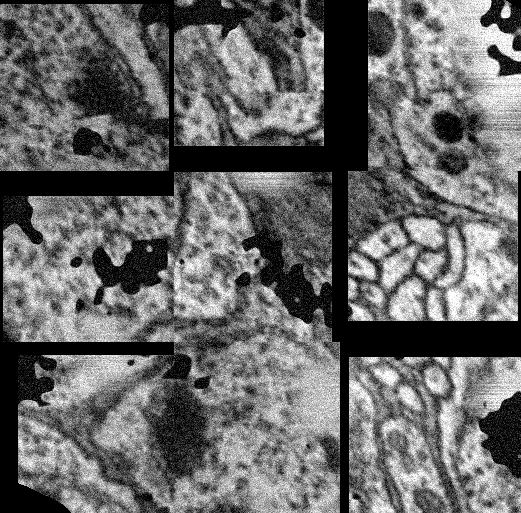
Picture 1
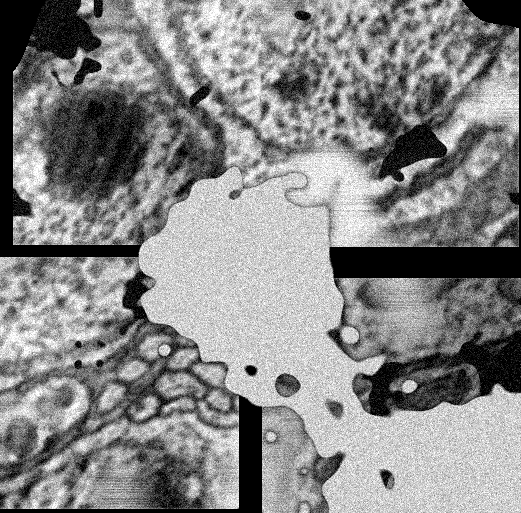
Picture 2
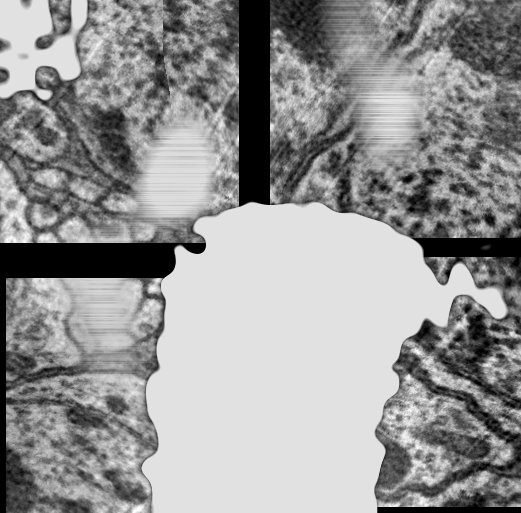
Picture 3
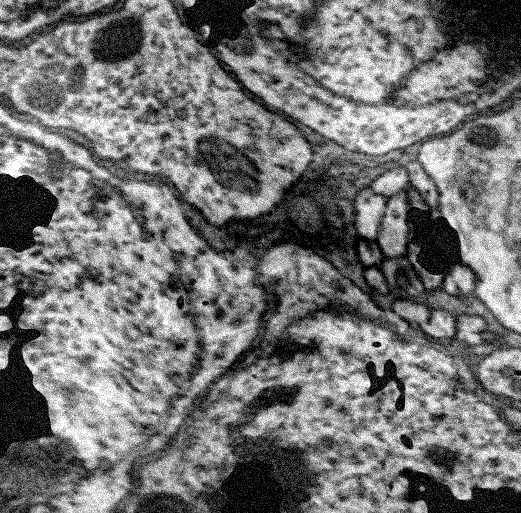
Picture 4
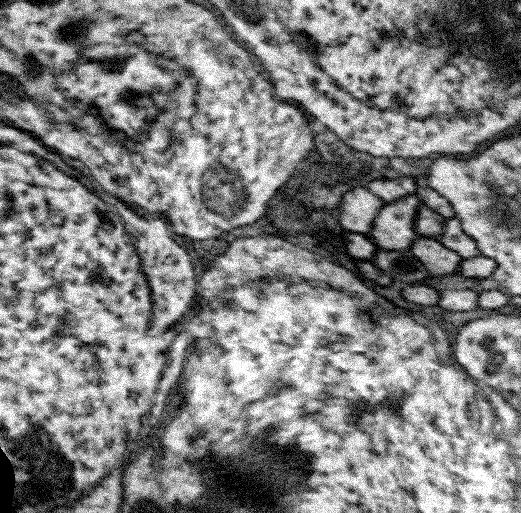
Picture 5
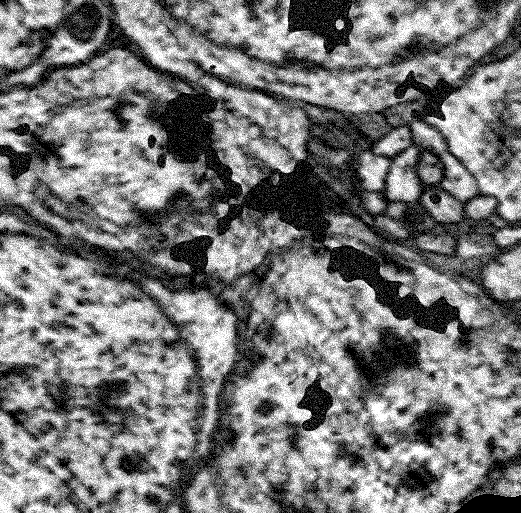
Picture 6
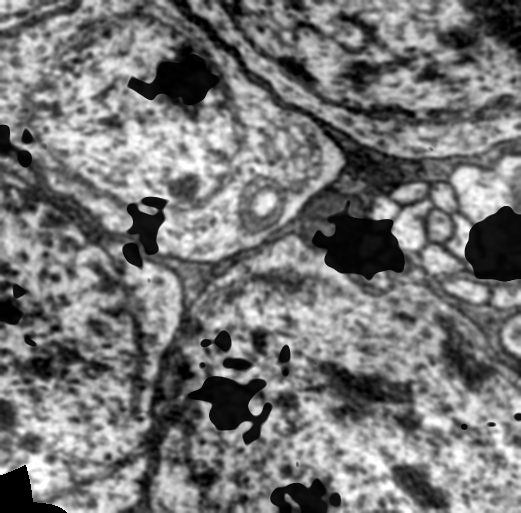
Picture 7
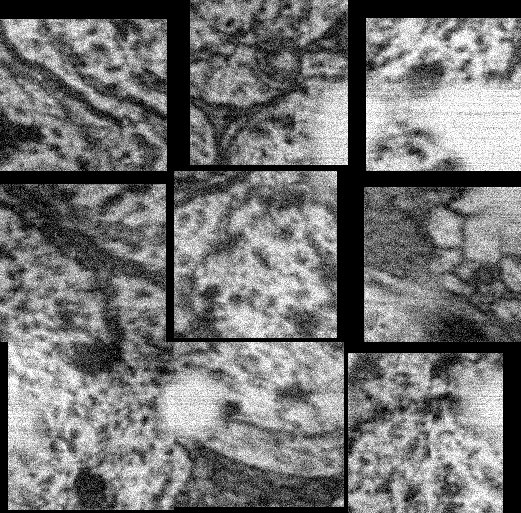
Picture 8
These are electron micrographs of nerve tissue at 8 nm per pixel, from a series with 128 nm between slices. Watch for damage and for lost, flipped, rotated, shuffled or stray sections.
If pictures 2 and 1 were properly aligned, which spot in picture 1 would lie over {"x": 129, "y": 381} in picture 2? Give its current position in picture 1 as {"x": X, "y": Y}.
{"x": 408, "y": 392}

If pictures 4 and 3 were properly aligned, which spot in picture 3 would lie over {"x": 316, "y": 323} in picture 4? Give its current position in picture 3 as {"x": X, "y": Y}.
{"x": 232, "y": 184}

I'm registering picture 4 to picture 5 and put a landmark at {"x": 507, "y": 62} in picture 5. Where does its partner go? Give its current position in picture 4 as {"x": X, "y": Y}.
{"x": 510, "y": 50}

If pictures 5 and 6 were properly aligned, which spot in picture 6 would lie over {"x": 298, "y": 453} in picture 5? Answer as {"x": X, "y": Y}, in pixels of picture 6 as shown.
{"x": 345, "y": 484}

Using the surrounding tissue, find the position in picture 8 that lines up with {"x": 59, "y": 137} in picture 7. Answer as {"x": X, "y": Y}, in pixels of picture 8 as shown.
{"x": 237, "y": 319}

